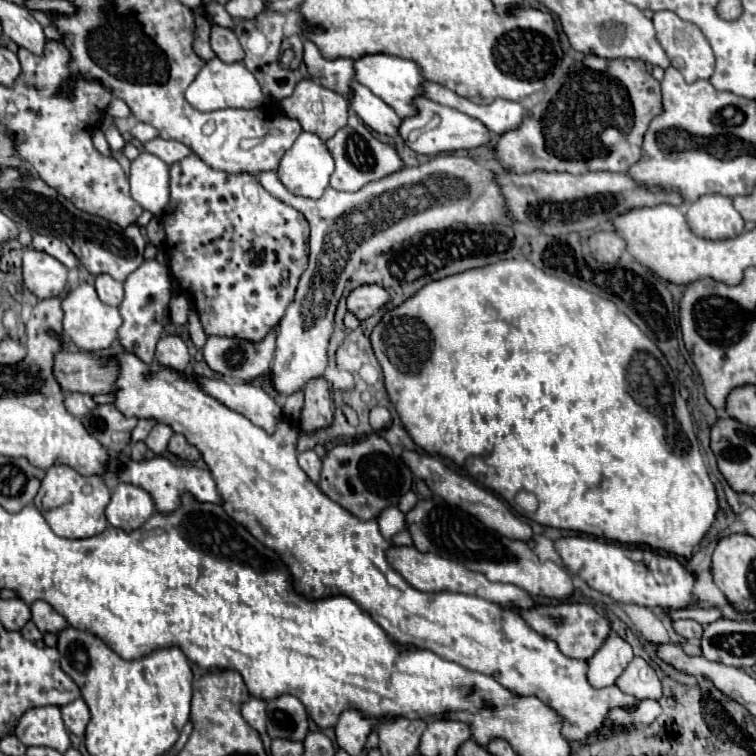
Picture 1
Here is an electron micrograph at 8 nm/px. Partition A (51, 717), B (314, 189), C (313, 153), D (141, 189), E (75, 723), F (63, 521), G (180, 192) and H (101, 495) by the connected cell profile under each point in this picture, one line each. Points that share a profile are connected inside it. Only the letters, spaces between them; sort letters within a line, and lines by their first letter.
A
B C
D
E
F H
G

